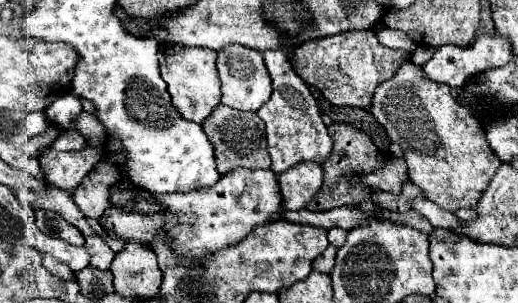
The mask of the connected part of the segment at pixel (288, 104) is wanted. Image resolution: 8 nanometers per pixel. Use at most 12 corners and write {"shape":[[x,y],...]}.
{"shape":[[264,51],[272,171],[324,163],[332,139],[284,51]]}

